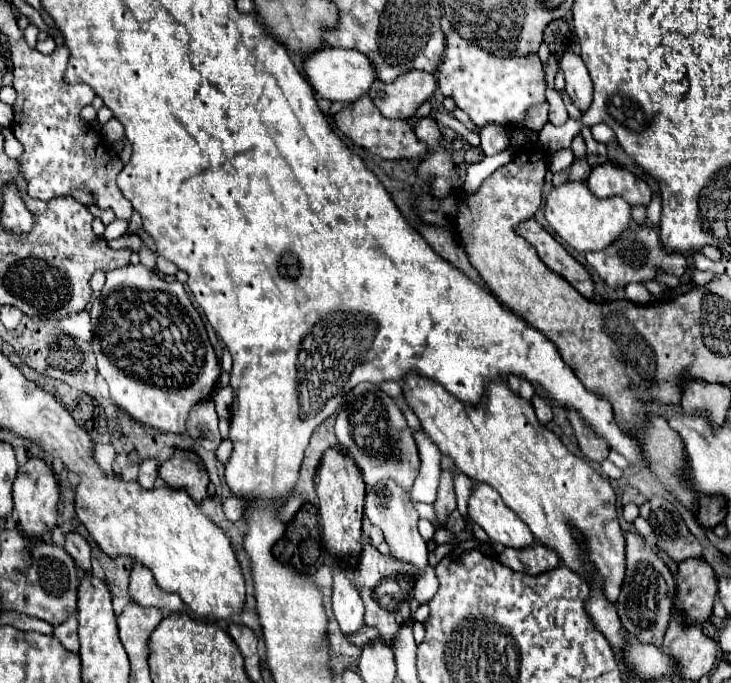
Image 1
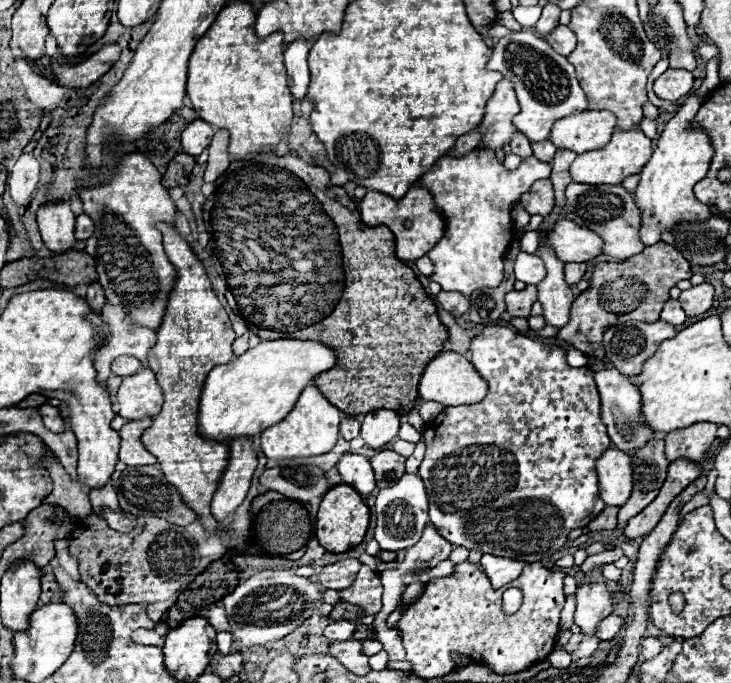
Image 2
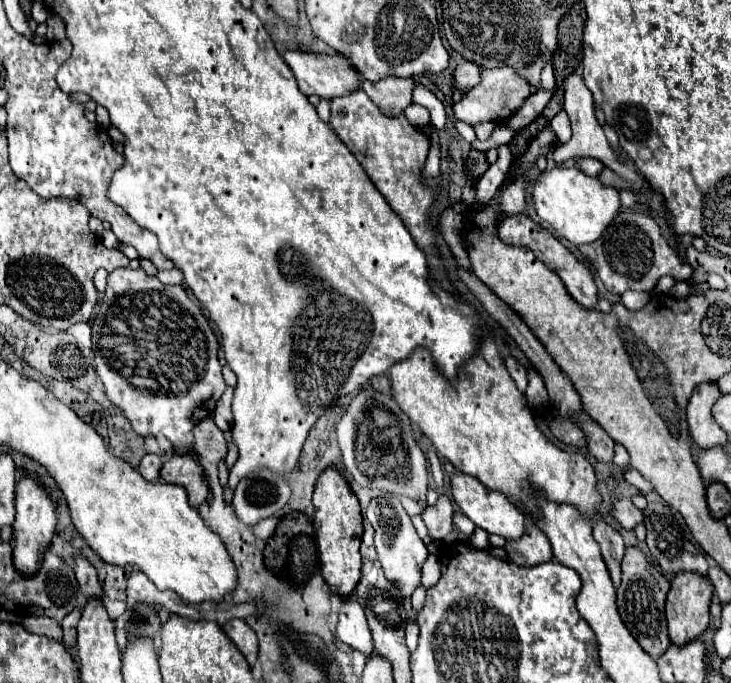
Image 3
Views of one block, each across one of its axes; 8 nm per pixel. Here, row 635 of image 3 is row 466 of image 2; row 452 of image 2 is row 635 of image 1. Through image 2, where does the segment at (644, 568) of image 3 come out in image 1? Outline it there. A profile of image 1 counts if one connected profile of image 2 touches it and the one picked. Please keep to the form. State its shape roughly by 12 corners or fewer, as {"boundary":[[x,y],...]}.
{"boundary":[[626,534],[618,616],[662,646],[674,576],[640,534]]}

